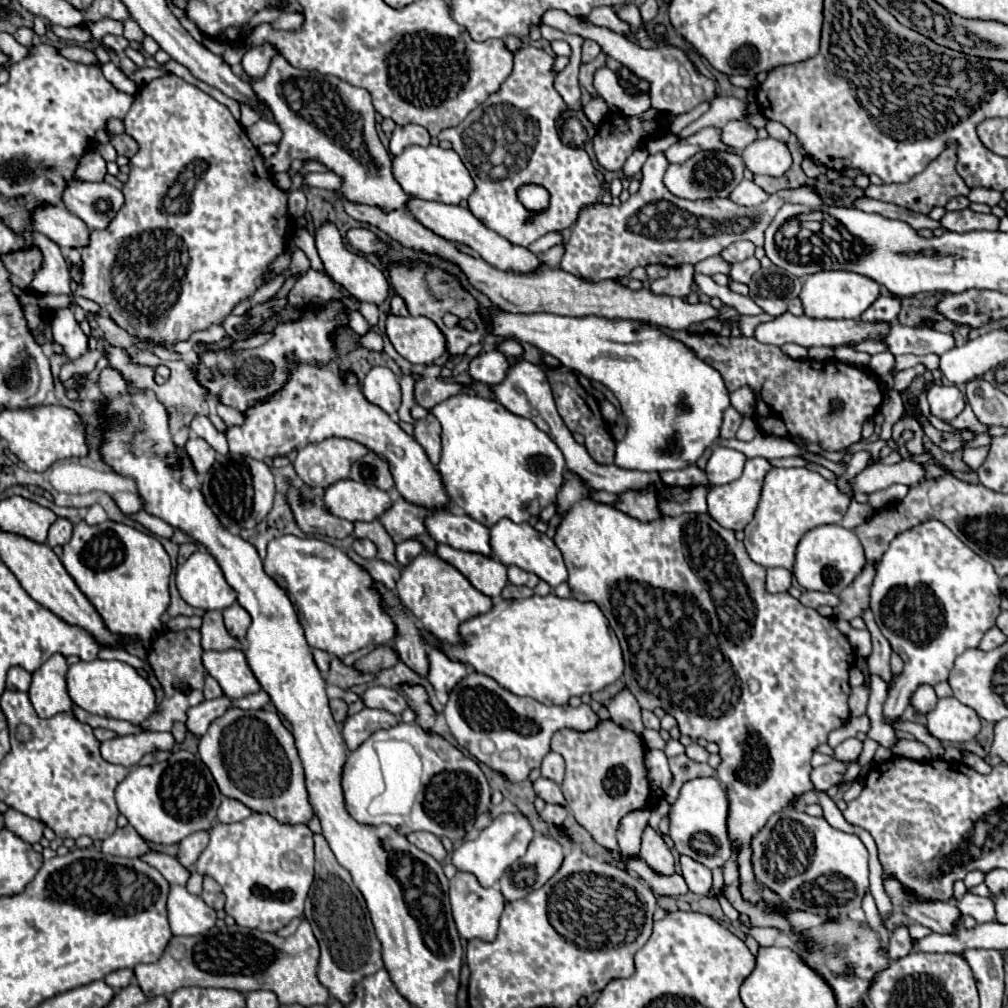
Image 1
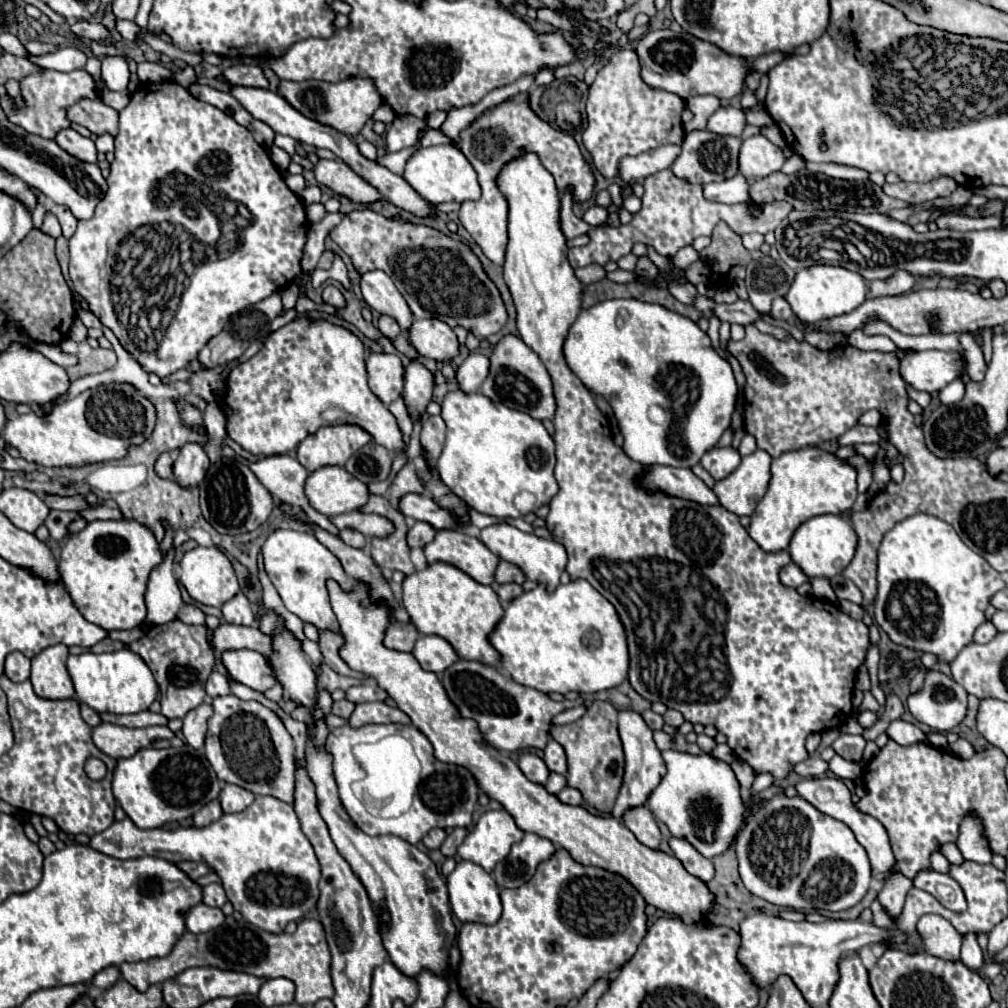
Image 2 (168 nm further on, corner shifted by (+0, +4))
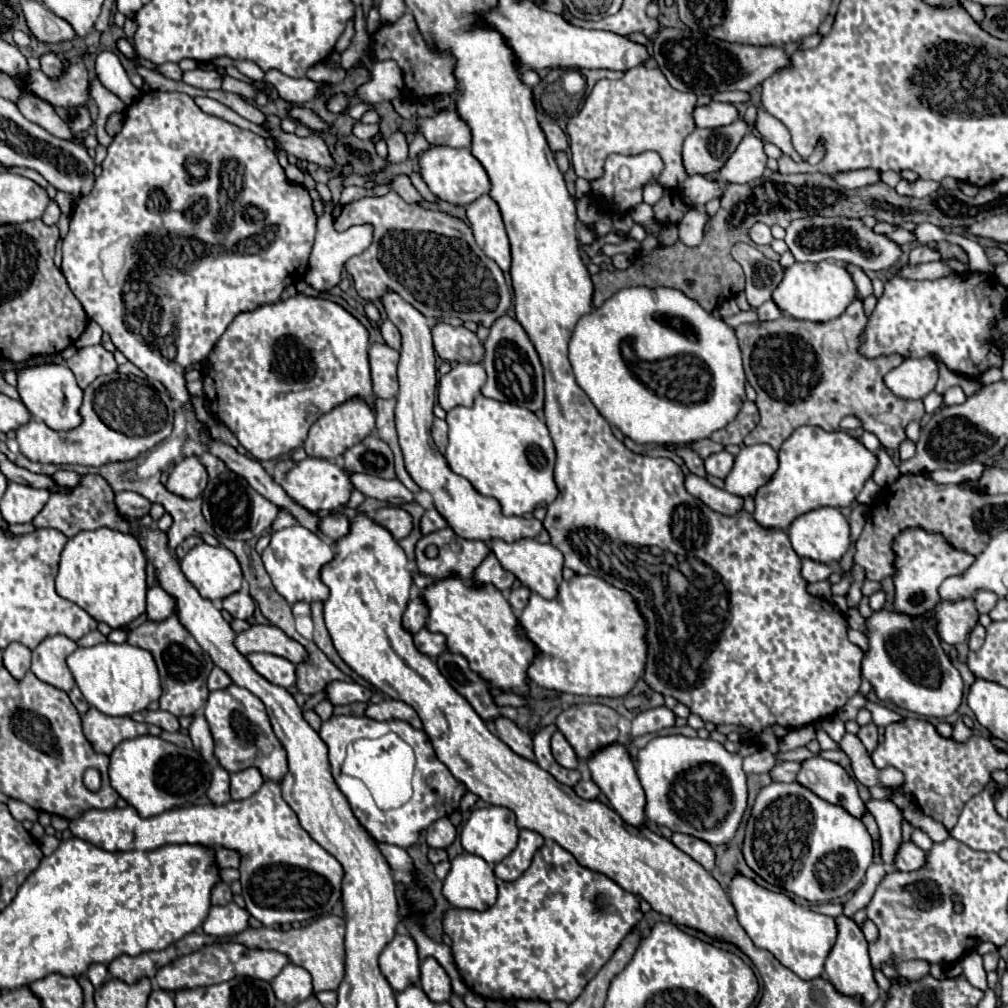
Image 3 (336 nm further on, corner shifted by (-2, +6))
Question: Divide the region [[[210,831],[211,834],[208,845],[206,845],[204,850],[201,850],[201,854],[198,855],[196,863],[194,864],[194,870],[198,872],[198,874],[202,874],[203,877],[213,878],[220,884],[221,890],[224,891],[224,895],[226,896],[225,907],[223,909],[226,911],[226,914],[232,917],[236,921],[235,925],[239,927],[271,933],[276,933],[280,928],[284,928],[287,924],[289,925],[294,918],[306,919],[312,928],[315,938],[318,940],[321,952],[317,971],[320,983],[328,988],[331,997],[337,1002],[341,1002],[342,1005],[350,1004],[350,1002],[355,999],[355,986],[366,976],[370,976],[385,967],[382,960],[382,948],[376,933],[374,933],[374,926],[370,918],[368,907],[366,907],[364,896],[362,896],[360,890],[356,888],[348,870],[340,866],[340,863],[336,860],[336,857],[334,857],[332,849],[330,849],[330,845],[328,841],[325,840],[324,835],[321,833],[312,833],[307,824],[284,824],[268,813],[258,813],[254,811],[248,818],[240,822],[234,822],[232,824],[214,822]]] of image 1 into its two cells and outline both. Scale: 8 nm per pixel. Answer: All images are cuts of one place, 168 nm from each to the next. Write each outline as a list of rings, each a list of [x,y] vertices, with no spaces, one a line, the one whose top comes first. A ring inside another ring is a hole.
[[[252,812],[248,818],[241,820],[240,822],[234,822],[232,824],[223,824],[214,822],[213,827],[210,829],[210,839],[208,845],[201,850],[201,854],[198,855],[196,863],[194,864],[195,872],[202,874],[203,877],[211,877],[221,886],[221,890],[224,891],[226,896],[225,907],[223,910],[226,914],[232,917],[236,922],[235,925],[239,927],[246,927],[249,929],[261,930],[262,932],[276,933],[280,928],[289,925],[294,918],[303,919],[305,917],[305,903],[309,891],[315,880],[315,852],[314,852],[314,840],[313,833],[308,828],[307,824],[284,824],[276,820],[274,816],[268,813]]]
[[[313,833],[315,880],[305,903],[305,917],[320,948],[318,979],[328,988],[331,997],[342,1005],[355,999],[355,986],[366,976],[384,967],[382,948],[374,933],[364,896],[356,888],[350,873],[340,866],[321,833]]]

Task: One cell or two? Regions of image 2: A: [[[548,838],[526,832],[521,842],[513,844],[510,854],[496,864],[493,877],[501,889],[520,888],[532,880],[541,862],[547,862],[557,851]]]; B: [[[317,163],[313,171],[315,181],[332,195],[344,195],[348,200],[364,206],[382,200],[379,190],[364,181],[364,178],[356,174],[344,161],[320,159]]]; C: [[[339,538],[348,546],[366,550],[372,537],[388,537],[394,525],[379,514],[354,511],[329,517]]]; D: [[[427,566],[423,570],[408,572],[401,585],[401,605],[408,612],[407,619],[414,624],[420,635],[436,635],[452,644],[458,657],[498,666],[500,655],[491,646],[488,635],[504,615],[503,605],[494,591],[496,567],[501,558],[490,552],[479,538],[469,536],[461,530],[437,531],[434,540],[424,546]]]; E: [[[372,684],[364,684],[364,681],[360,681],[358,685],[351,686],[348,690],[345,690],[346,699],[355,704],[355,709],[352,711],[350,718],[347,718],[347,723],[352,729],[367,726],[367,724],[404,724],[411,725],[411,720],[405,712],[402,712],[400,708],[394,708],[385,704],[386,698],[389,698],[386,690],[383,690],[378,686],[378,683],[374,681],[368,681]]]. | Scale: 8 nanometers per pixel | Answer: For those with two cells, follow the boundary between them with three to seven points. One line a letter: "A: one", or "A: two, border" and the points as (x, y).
A: one
B: one
C: two, border (338, 532), (346, 528), (356, 529), (368, 540)
D: two, border (428, 564), (434, 561), (445, 561), (455, 565), (480, 583), (492, 585)
E: two, border (383, 702), (375, 700), (360, 702), (355, 705)

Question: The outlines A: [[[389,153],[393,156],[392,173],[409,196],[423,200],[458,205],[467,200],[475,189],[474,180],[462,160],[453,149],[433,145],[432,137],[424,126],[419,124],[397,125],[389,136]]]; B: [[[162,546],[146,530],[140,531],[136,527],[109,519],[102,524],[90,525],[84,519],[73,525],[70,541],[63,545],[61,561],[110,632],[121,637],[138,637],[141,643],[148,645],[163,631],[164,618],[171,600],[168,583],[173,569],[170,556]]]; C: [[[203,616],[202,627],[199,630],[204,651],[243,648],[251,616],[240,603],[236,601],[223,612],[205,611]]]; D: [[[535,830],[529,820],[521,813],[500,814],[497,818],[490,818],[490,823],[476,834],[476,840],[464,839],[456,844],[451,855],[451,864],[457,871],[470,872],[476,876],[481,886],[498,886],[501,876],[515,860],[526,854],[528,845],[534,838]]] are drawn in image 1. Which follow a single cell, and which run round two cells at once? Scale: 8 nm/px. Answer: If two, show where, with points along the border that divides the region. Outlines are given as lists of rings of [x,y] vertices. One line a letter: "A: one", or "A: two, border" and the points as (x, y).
A: two, border (431, 143), (425, 146), (409, 145), (393, 157)
B: one
C: two, border (222, 612), (222, 621), (226, 629), (242, 645)
D: one

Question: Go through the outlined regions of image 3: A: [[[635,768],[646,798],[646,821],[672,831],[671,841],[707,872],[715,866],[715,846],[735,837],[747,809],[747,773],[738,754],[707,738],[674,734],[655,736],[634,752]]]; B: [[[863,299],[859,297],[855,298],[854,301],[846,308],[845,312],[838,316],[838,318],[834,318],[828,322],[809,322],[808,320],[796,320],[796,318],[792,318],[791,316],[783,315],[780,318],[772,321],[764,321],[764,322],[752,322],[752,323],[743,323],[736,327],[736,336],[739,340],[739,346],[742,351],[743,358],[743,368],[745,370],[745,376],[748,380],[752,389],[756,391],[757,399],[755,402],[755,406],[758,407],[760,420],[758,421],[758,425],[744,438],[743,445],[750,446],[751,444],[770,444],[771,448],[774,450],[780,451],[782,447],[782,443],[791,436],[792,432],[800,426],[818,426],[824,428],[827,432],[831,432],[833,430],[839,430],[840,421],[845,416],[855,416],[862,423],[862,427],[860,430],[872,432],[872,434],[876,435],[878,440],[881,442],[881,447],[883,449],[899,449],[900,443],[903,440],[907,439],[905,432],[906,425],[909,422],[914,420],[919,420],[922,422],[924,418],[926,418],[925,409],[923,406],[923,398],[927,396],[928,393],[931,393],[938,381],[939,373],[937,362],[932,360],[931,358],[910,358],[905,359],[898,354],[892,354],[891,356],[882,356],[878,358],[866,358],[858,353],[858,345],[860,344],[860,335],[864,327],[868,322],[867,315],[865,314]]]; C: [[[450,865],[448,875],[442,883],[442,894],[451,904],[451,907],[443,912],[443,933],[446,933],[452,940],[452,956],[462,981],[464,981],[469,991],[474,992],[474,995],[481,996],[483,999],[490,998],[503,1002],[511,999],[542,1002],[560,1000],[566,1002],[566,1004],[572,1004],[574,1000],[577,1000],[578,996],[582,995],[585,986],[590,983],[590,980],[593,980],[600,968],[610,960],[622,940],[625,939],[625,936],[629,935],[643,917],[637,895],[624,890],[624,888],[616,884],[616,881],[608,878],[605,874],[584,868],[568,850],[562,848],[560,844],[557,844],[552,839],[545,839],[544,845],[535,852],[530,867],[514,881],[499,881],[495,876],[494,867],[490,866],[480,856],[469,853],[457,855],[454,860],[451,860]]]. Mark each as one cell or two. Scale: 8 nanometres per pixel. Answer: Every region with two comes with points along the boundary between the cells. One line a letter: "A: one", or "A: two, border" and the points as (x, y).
A: two, border (673, 833), (681, 832), (694, 835), (713, 847)
B: two, border (904, 358), (883, 376), (883, 383), (895, 395), (903, 399), (919, 399), (921, 401)
C: two, border (498, 880), (496, 882), (496, 898), (492, 905), (481, 911), (465, 907), (451, 907)

